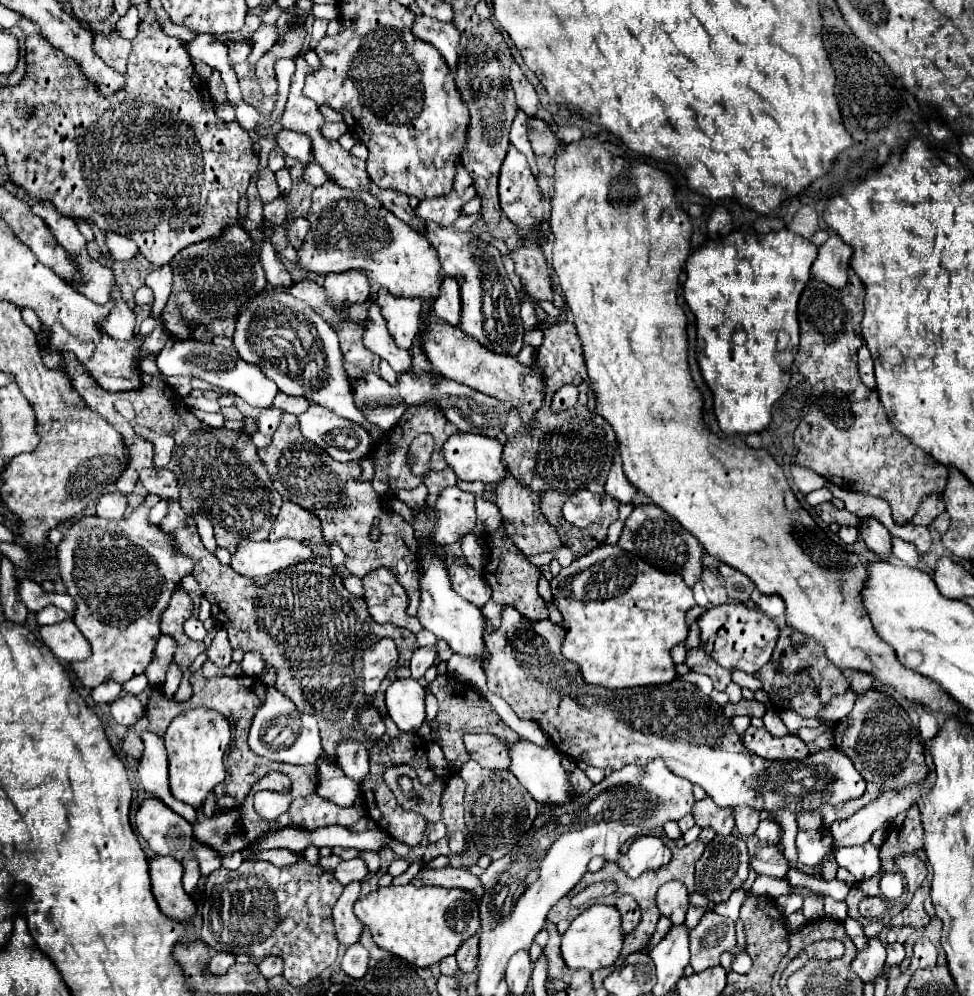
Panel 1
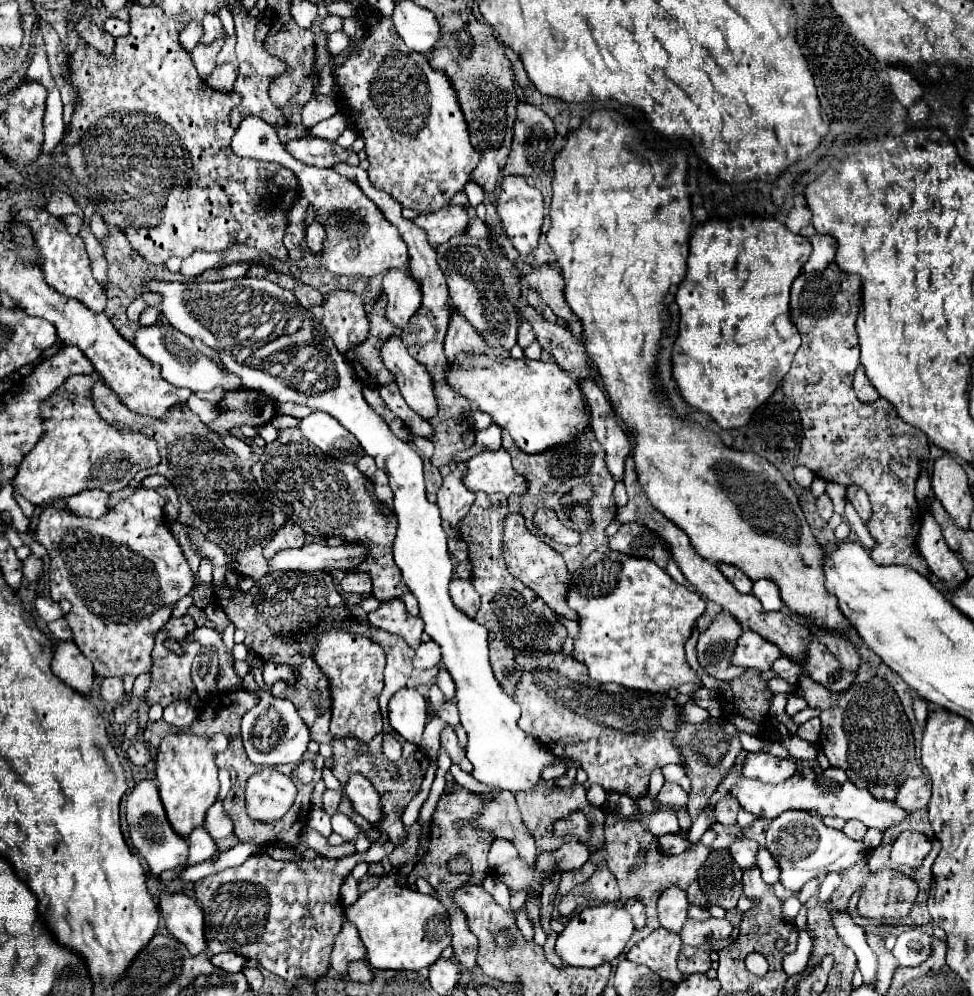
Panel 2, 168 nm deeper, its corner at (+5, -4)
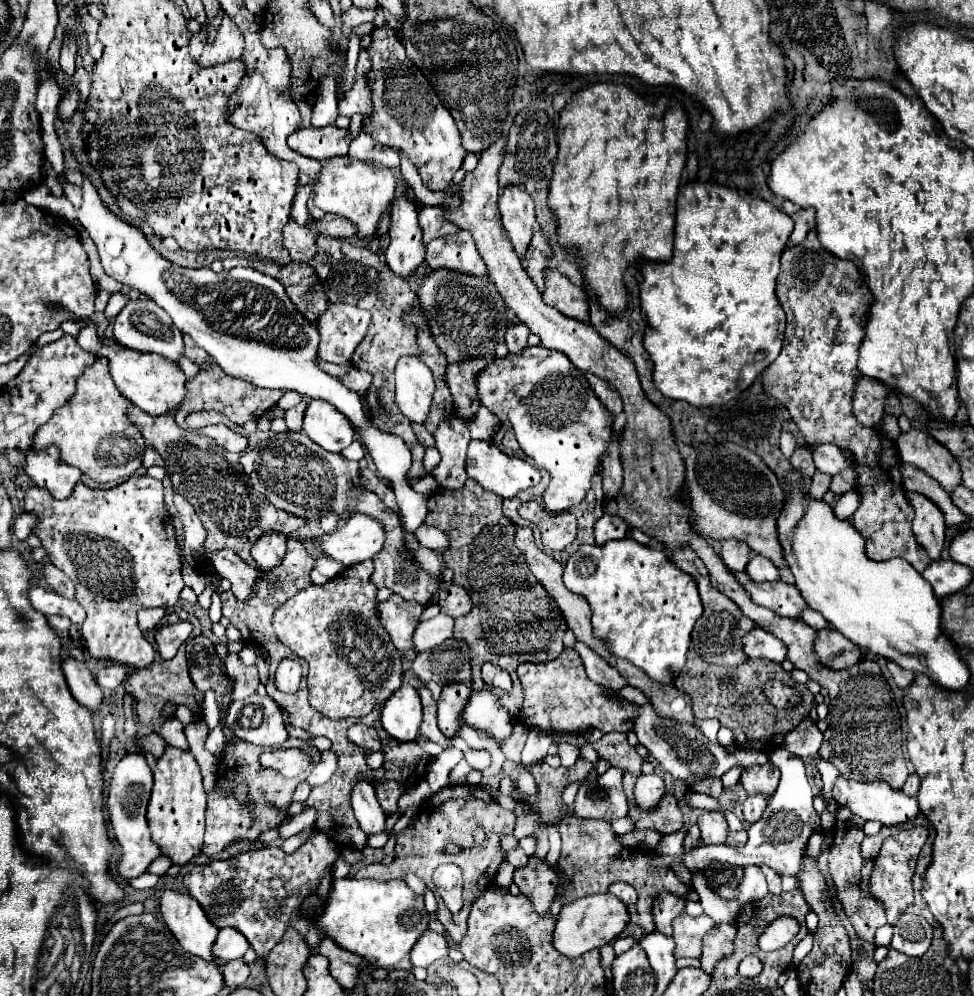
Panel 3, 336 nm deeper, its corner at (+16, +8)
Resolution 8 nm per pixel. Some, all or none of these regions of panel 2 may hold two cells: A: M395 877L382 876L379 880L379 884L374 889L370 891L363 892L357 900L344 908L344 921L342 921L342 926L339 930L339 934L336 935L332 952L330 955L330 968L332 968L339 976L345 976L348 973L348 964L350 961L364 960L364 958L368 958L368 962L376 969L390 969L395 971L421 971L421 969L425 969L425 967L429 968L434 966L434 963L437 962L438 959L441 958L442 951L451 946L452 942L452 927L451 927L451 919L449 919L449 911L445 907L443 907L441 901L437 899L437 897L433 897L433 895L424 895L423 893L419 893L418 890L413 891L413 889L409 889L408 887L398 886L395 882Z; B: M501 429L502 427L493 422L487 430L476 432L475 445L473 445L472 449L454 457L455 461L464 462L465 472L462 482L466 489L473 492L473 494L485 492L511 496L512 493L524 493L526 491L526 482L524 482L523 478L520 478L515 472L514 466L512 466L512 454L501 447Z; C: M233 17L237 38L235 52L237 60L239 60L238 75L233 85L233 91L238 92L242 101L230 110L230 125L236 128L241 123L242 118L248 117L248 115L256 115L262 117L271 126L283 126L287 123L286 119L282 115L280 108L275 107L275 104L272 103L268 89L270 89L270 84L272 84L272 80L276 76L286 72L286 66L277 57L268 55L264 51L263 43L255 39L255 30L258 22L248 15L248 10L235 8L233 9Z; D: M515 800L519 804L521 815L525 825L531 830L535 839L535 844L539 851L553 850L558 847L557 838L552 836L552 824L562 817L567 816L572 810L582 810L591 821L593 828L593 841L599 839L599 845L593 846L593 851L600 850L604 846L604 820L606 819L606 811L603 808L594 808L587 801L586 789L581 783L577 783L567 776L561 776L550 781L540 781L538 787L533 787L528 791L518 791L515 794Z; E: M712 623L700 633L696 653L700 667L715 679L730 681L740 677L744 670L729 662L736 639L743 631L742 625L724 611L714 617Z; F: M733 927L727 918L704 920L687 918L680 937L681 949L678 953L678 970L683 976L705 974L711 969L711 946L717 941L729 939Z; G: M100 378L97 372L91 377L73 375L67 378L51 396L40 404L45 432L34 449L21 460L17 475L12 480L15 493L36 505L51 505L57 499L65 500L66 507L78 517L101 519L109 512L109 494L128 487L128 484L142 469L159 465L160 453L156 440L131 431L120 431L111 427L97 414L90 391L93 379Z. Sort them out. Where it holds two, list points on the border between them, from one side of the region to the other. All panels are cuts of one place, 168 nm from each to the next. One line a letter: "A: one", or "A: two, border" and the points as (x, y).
A: two, border (345, 918), (354, 925), (358, 932), (366, 957)
B: two, border (500, 447), (495, 449), (481, 447), (463, 461)
C: one
D: one
E: one
F: one
G: two, border (108, 494), (100, 487), (97, 487), (81, 490), (65, 500)

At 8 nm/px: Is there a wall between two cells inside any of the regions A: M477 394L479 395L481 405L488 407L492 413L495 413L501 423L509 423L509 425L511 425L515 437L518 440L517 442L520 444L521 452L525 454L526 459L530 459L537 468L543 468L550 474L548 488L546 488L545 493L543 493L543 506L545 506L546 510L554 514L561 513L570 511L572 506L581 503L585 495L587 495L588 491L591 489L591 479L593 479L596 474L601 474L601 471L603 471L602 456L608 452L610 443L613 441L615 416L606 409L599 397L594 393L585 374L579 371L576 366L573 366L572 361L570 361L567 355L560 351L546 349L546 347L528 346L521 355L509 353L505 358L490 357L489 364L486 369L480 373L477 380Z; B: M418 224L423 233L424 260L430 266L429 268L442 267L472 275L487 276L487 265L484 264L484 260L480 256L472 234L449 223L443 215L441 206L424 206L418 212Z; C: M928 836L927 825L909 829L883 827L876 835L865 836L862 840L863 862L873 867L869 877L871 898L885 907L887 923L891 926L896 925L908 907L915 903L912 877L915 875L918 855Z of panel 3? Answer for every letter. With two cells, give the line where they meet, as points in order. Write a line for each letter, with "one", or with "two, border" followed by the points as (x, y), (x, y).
A: one
B: two, border (460, 231), (453, 235), (447, 235), (444, 238), (433, 239), (425, 246)
C: two, border (894, 829), (881, 843), (871, 864)

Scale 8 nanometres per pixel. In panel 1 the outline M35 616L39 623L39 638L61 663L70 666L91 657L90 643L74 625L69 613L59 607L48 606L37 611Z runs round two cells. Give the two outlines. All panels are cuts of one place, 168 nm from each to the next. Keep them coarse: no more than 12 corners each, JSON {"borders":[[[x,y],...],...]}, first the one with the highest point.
{"borders":[[[48,606],[37,611],[39,626],[52,625],[71,618],[59,607]],[[71,618],[38,636],[67,666],[89,659],[90,643]]]}

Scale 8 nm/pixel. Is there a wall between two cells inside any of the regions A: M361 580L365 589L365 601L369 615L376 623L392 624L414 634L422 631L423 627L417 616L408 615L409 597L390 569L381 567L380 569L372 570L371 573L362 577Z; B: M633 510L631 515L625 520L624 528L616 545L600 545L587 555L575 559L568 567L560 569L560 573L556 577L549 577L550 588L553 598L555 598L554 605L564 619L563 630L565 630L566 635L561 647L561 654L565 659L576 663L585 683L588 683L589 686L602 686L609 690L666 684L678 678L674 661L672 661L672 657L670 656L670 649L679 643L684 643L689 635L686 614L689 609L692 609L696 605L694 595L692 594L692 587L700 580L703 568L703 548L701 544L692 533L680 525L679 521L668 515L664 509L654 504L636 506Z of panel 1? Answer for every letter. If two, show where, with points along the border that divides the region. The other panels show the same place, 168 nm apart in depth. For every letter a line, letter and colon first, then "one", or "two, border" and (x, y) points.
A: one
B: two, border (617, 543), (621, 548), (635, 554), (649, 564), (664, 571), (678, 574), (691, 588)

